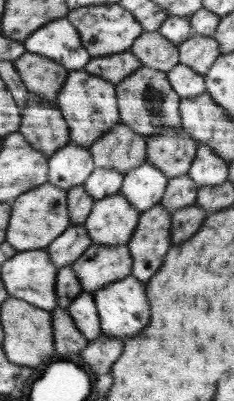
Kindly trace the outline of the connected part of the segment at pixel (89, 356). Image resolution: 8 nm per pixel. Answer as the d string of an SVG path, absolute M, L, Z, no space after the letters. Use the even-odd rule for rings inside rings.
M98 335L96 340L90 340L79 352L77 361L87 370L92 370L96 377L108 374L112 365L123 351L123 341L118 338L106 338ZM90 368L90 369L89 369Z

